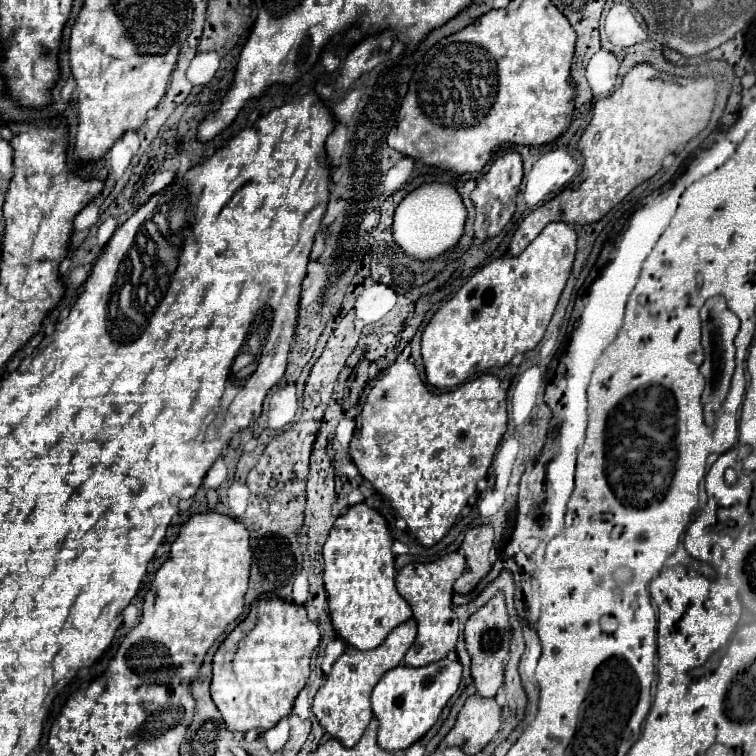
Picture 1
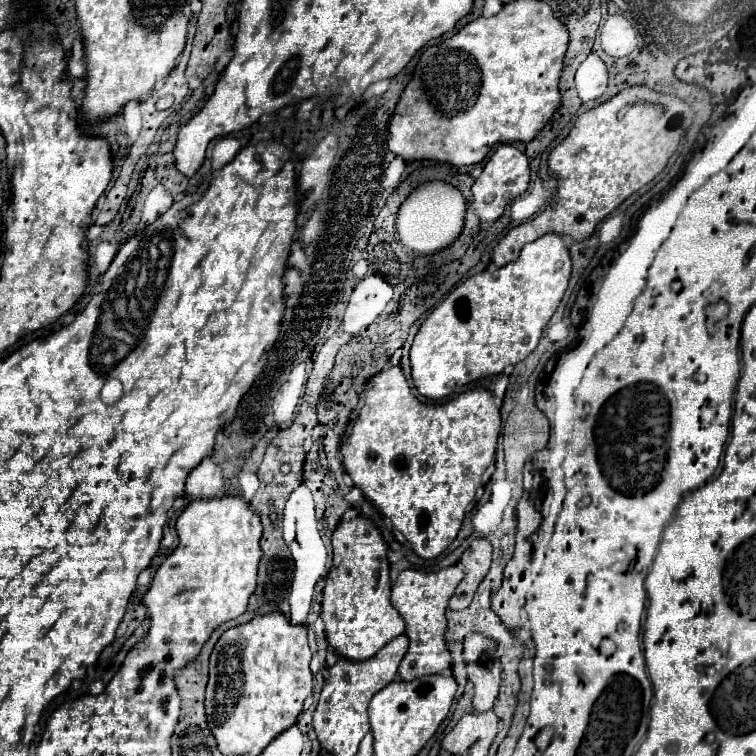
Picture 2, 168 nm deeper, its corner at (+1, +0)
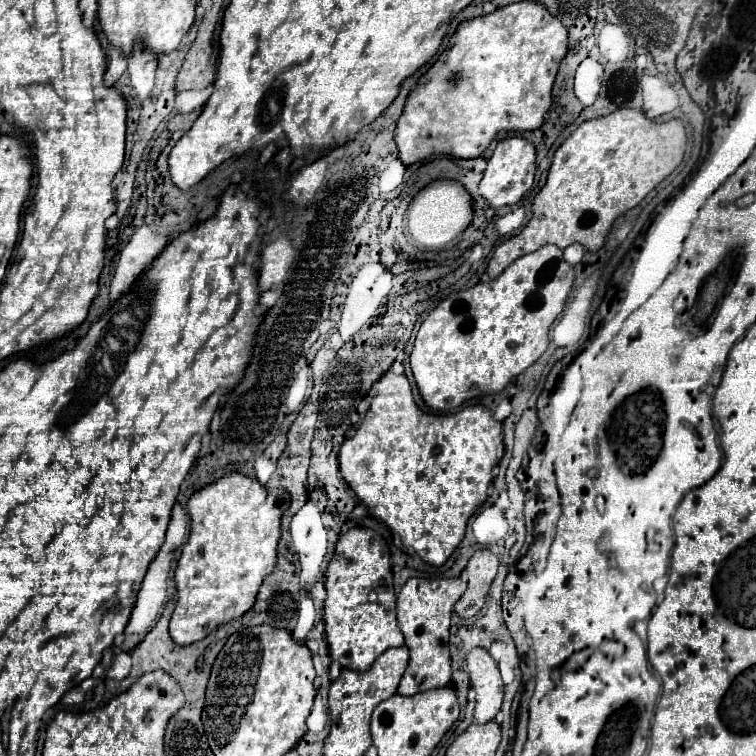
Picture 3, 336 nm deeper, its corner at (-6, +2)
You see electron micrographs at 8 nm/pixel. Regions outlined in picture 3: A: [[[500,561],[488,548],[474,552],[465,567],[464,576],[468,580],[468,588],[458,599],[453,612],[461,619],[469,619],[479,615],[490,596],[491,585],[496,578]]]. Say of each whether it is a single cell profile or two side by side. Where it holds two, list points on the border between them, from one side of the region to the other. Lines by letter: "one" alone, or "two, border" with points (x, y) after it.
A: one

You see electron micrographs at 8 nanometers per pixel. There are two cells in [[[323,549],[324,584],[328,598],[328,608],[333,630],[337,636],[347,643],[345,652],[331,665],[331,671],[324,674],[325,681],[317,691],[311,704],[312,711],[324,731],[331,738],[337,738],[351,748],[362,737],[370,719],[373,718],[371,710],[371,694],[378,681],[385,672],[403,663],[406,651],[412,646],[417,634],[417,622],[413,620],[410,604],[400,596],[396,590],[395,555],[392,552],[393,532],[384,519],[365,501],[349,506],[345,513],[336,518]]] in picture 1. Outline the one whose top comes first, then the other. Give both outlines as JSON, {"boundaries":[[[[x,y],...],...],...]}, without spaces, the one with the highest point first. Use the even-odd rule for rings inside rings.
{"boundaries":[[[[365,501],[349,506],[336,518],[323,549],[324,584],[333,630],[347,645],[358,650],[380,646],[388,634],[413,619],[410,604],[396,590],[393,532],[384,519]]],[[[410,619],[396,626],[384,642],[372,650],[358,650],[347,645],[345,652],[331,665],[331,671],[324,674],[325,681],[317,691],[311,704],[312,711],[324,731],[331,738],[337,738],[351,748],[362,737],[370,719],[373,718],[371,710],[371,694],[378,681],[385,672],[403,663],[406,651],[412,646],[417,634],[417,622]]]]}

